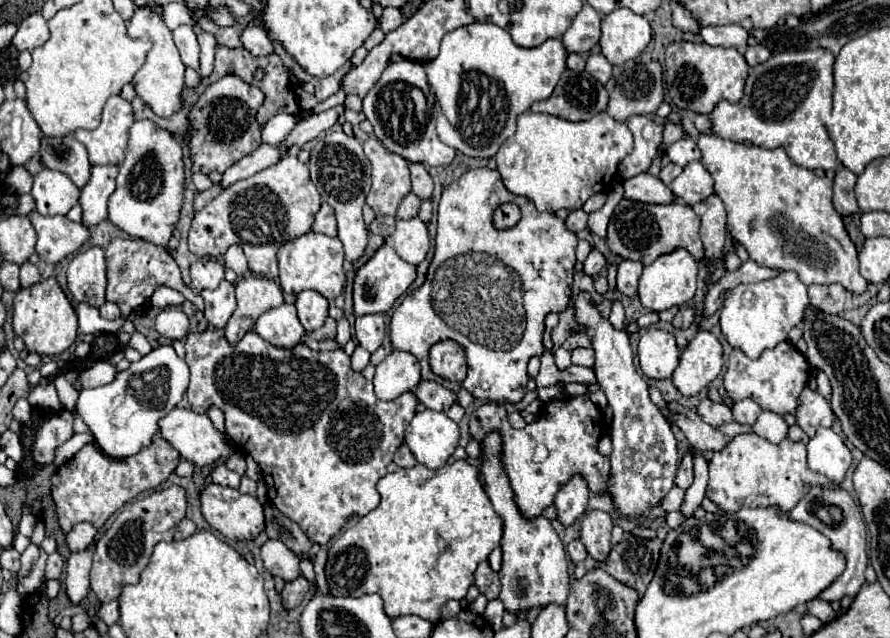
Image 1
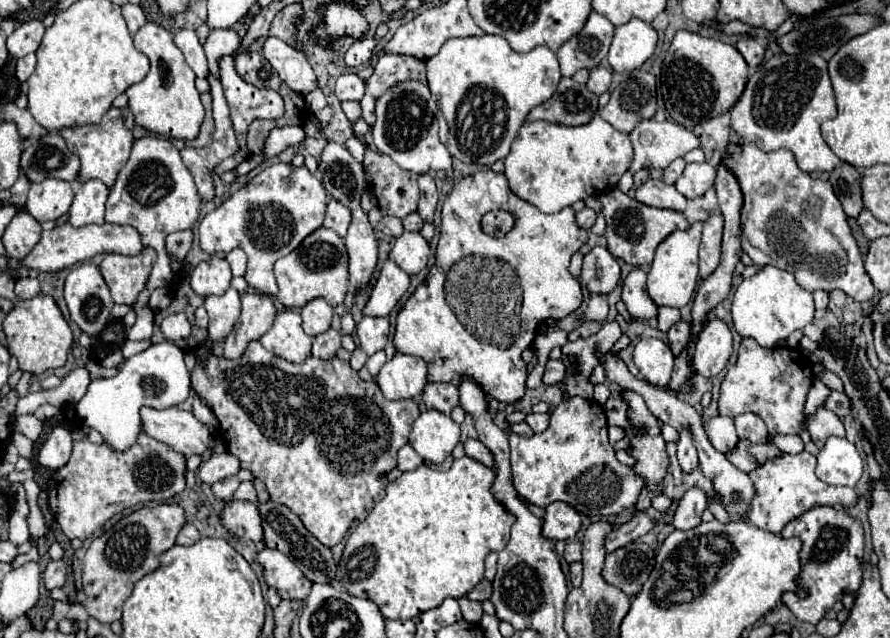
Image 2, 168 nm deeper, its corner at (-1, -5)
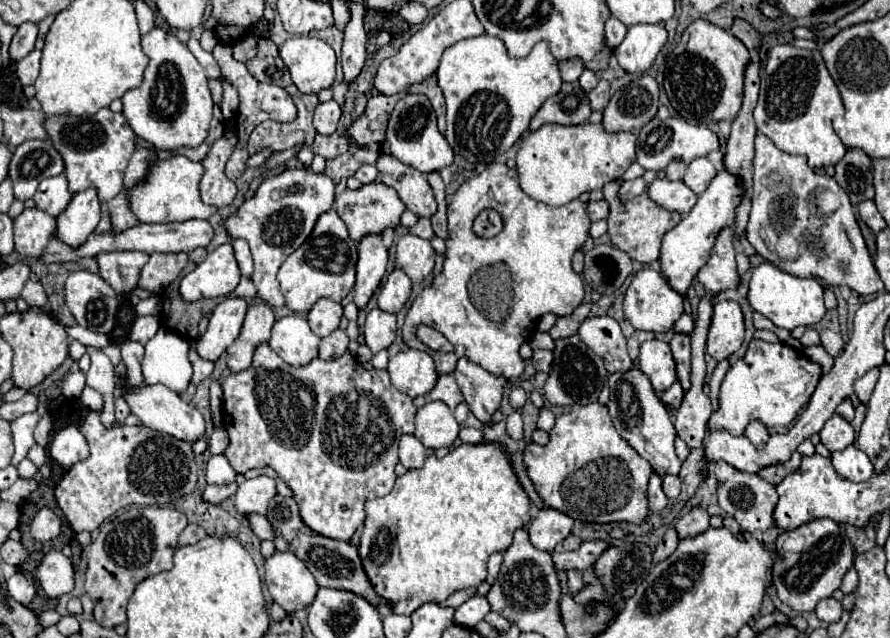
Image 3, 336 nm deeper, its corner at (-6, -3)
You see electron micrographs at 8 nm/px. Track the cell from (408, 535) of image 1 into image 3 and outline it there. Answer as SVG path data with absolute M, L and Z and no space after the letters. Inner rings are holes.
M480 443L480 445L460 445L454 451L450 451L446 457L438 459L434 455L430 455L424 463L422 469L410 469L408 473L404 473L402 477L396 479L396 485L392 489L392 493L388 493L386 497L380 499L372 499L366 503L366 521L364 521L364 531L360 535L360 545L358 545L358 553L362 559L362 567L376 591L378 597L388 601L388 607L392 609L392 613L398 615L412 615L418 607L422 607L424 603L442 603L446 601L454 591L466 589L466 587L476 587L486 579L486 563L488 557L494 551L506 551L512 543L512 535L518 527L524 527L530 523L528 517L528 507L530 507L530 499L524 493L524 489L518 483L518 477L510 465L510 457L508 453L498 445L498 443Z

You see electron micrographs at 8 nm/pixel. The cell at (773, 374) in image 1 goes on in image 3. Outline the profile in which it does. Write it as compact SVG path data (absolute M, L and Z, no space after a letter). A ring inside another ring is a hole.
M752 339L746 355L728 369L720 387L720 407L712 413L708 427L712 431L726 429L732 435L742 435L744 427L752 419L760 419L768 427L770 435L786 433L806 407L820 381L820 375L820 365L810 361L802 351L796 351L786 343Z

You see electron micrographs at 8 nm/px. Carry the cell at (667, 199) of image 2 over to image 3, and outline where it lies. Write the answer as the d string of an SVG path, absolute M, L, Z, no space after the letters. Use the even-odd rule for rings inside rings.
M656 179L648 187L648 197L660 207L668 211L678 211L680 215L686 215L696 203L696 193L692 189L688 189L682 181L670 179Z

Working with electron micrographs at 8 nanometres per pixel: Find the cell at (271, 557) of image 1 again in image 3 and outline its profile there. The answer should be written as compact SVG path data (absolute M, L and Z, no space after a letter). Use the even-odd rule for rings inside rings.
M276 551L266 559L266 585L270 595L286 613L300 611L312 603L318 585L306 565L290 551Z

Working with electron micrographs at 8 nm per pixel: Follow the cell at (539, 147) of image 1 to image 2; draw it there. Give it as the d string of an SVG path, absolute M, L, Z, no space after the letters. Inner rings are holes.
M595 115L587 125L579 127L567 127L547 121L533 121L523 123L509 155L505 157L505 175L509 179L511 191L521 197L523 201L535 205L543 213L557 213L569 205L573 205L579 199L585 197L599 197L607 189L613 189L621 175L629 169L633 161L633 147L629 141L629 135L619 133L615 127L611 127L607 121L603 121L599 115Z

